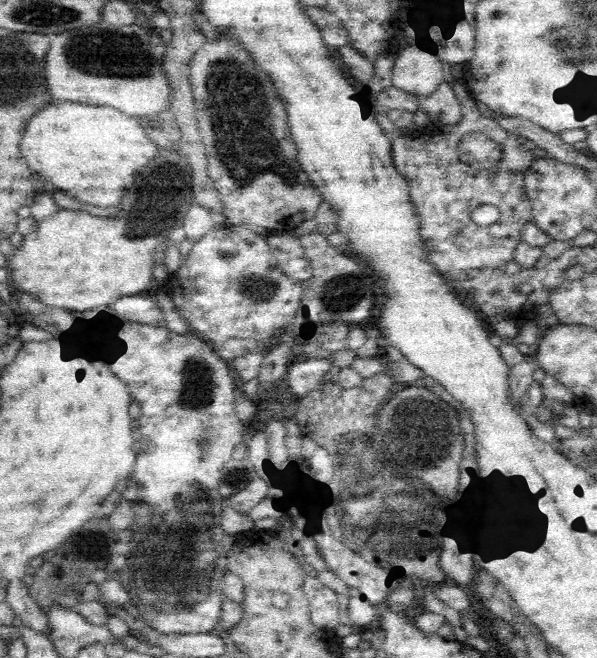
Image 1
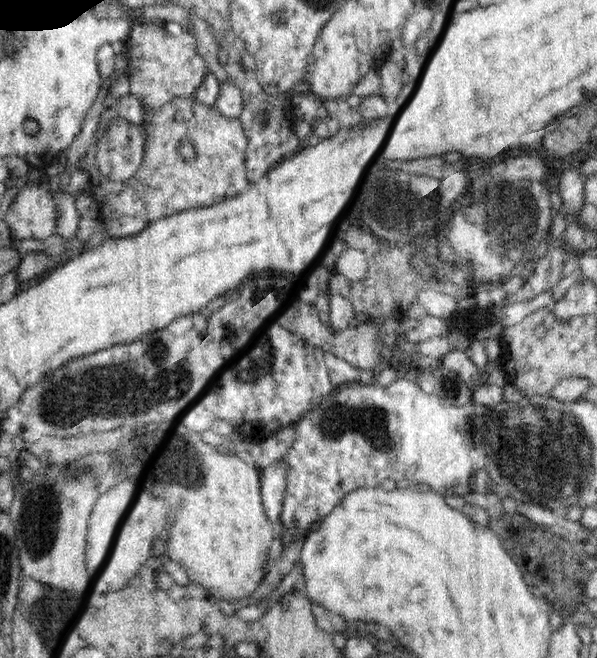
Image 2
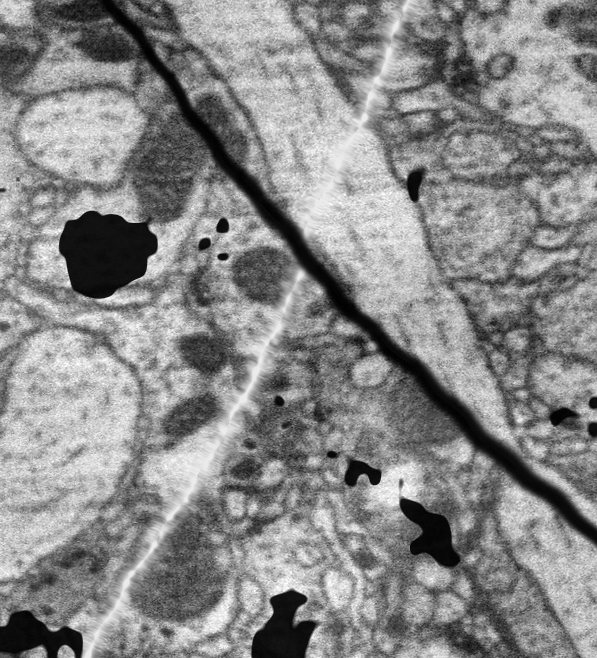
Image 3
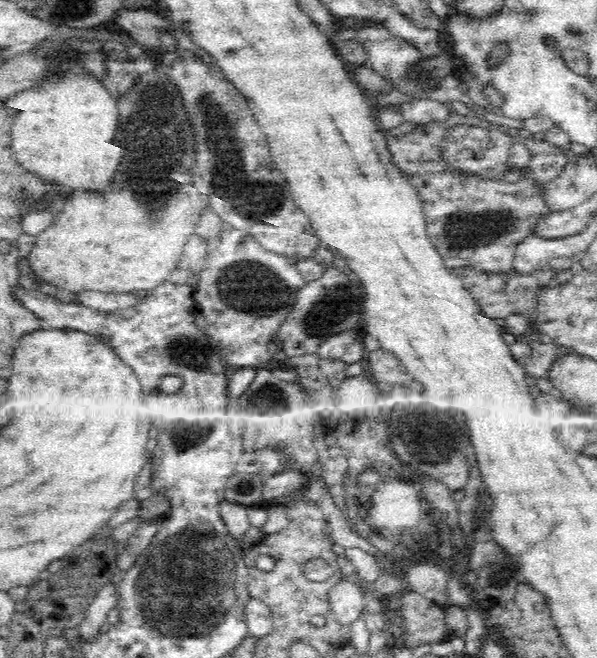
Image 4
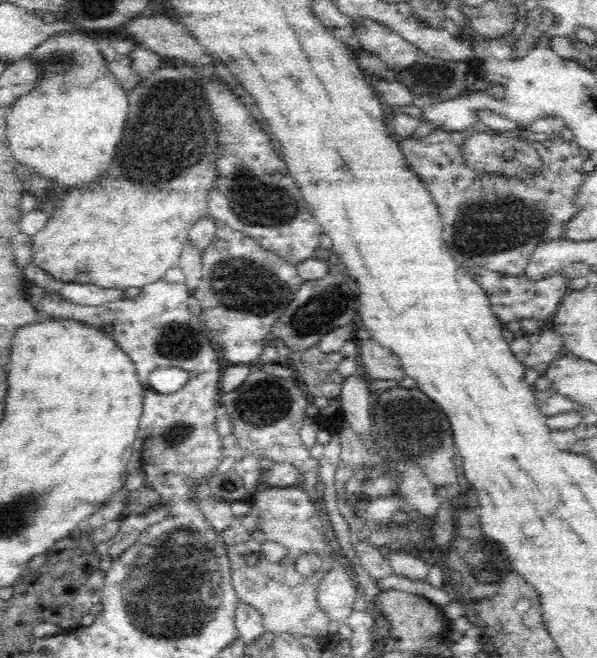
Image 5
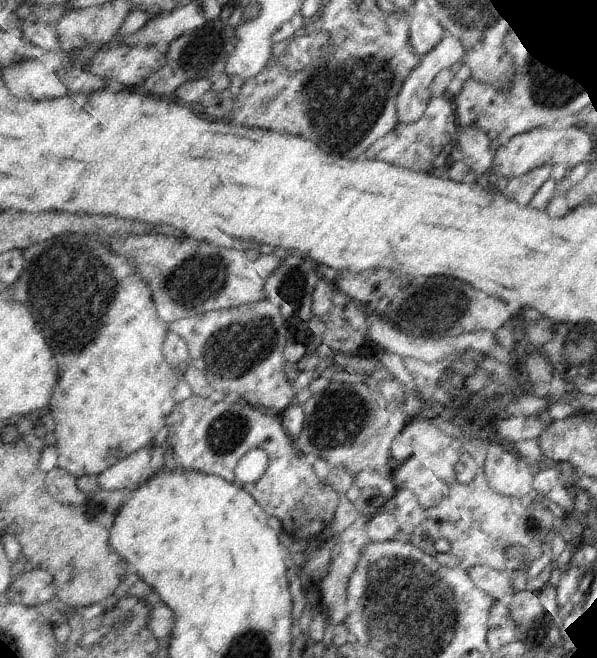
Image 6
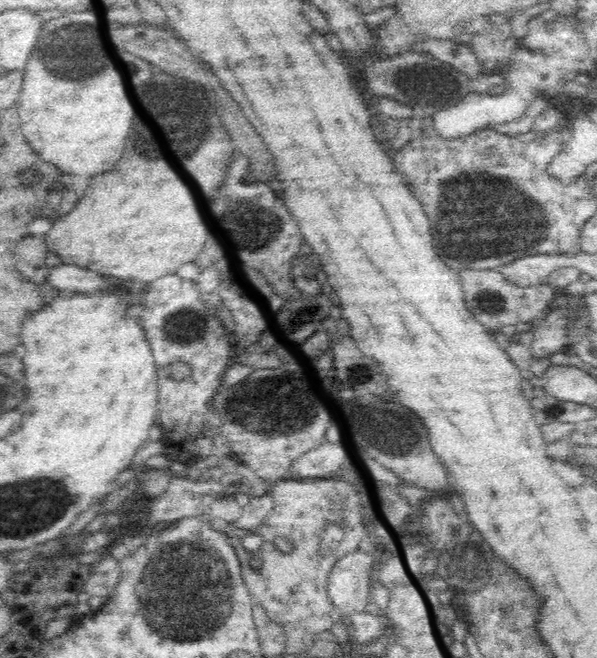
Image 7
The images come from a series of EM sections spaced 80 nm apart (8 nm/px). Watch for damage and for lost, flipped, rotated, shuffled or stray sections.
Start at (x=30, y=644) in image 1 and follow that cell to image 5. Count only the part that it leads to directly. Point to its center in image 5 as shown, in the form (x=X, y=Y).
(x=169, y=599)

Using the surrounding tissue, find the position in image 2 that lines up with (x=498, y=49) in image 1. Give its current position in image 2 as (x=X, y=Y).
(x=16, y=129)

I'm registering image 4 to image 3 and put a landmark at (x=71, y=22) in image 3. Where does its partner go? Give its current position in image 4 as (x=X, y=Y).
(x=48, y=24)

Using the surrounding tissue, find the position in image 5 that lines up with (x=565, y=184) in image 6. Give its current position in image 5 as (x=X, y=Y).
(x=587, y=433)

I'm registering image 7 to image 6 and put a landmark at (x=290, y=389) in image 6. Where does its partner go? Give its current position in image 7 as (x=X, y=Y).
(x=266, y=345)

